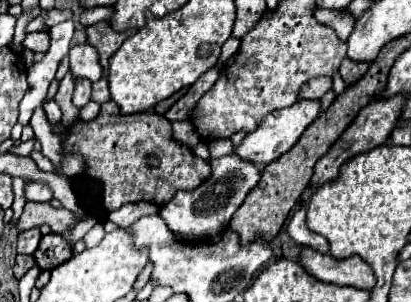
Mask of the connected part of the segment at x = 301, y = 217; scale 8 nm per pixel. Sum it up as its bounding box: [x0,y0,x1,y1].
[288,207,328,253]

